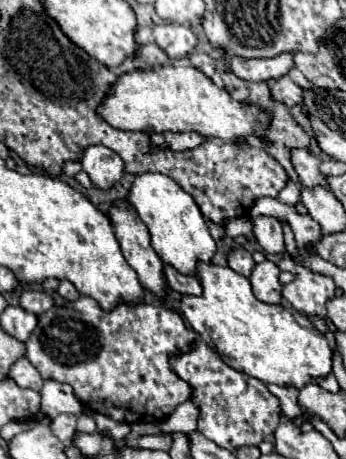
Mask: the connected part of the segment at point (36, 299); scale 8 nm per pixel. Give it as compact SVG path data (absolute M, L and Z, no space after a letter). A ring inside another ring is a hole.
M28 290L28 292L22 292L20 306L24 310L40 316L44 310L50 310L54 306L54 298L44 290Z

